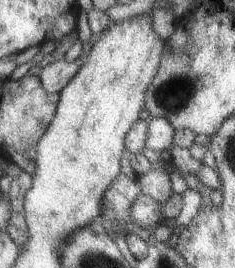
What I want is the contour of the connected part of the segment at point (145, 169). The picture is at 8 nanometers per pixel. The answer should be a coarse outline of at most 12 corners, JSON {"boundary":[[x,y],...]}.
{"boundary":[[135,154],[141,193],[162,204],[174,195],[171,173]]}

